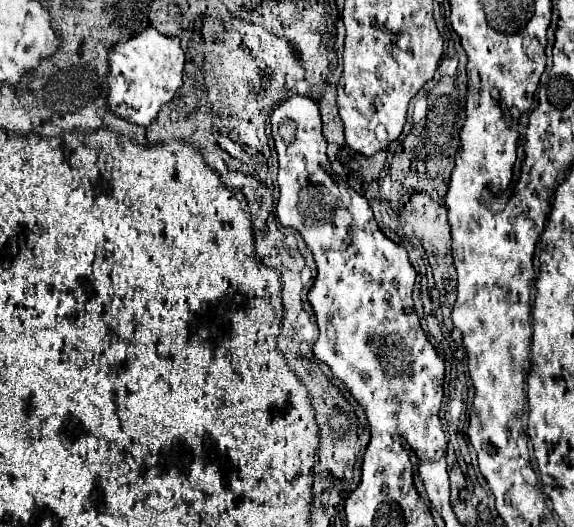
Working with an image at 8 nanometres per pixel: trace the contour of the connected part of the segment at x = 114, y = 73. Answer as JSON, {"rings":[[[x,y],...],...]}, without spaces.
{"rings":[[[146,28],[128,42],[114,46],[108,60],[110,60],[108,106],[116,116],[130,120],[130,124],[150,126],[158,112],[182,88],[186,56],[178,36],[164,36],[154,28]]]}

